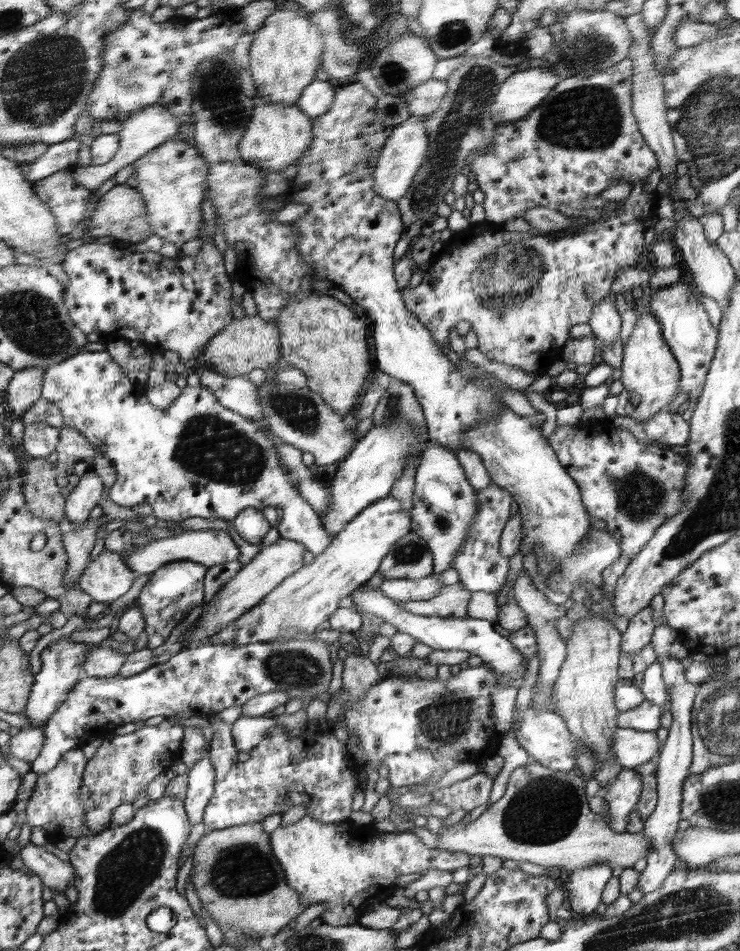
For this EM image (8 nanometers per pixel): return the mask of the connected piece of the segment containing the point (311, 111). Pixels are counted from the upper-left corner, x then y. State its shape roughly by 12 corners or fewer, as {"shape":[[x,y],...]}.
{"shape":[[316,79],[296,105],[312,119],[335,102],[336,89]]}

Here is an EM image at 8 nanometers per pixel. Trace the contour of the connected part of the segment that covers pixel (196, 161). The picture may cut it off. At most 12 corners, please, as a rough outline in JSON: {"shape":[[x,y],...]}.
{"shape":[[180,137],[132,163],[154,234],[202,231],[210,164]]}

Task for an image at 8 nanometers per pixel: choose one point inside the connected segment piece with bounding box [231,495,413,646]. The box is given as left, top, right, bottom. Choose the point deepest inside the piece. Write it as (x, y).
(302, 602)

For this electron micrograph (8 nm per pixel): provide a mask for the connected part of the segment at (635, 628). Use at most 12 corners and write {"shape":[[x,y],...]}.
{"shape":[[652,607],[629,620],[622,654],[638,654],[651,642]]}

